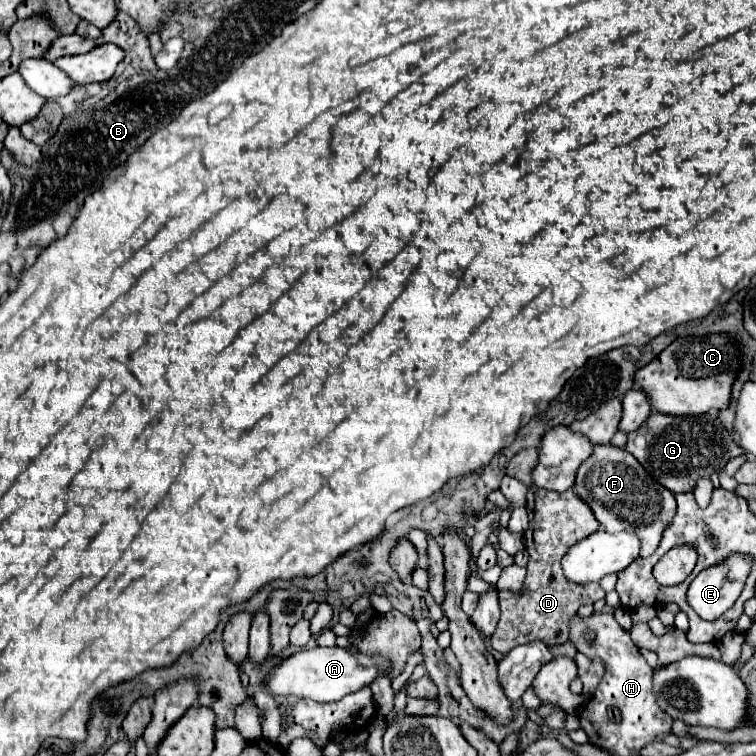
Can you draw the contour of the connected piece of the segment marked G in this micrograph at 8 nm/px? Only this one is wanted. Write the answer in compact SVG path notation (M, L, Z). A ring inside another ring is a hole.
M652 413L652 417L638 431L630 433L626 449L660 485L664 485L672 493L692 491L698 477L710 477L732 457L744 453L742 447L736 447L732 435L728 431L724 433L724 425L718 417L674 417L662 413Z

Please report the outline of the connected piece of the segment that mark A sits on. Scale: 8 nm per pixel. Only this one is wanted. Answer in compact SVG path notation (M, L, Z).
M314 647L302 649L292 657L284 659L266 679L266 689L276 695L296 695L308 697L312 701L330 703L340 701L348 693L354 693L362 687L370 687L378 675L388 677L392 671L392 663L386 657L374 657L364 653L350 653L350 649L340 647Z

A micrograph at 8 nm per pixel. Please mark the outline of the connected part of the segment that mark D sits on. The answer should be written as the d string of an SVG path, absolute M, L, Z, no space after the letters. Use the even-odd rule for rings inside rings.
M534 447L522 449L518 455L514 455L508 463L508 475L516 477L520 483L528 487L528 517L532 527L532 541L526 543L528 551L528 573L526 581L522 585L520 595L508 595L498 593L500 599L500 621L498 629L494 633L492 649L506 655L510 649L530 643L530 641L542 641L546 645L560 645L568 641L568 635L564 635L564 629L568 627L568 619L586 603L596 603L598 599L604 599L604 589L598 583L590 585L572 585L572 581L566 581L562 573L562 557L566 551L576 545L578 541L586 539L588 535L596 533L600 529L594 513L588 509L588 505L572 491L548 491L542 487L536 487L532 483L532 467L538 463L538 451ZM514 467L520 467L514 471Z

